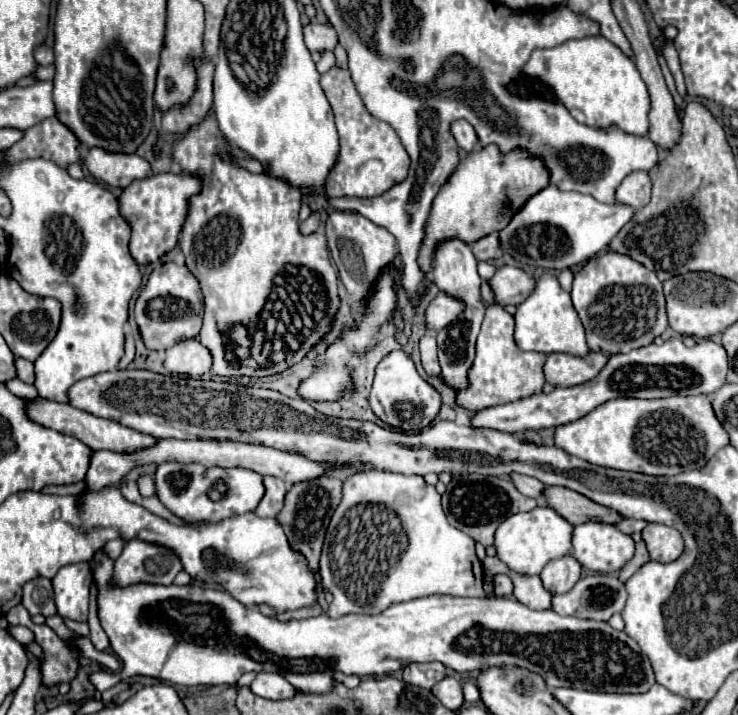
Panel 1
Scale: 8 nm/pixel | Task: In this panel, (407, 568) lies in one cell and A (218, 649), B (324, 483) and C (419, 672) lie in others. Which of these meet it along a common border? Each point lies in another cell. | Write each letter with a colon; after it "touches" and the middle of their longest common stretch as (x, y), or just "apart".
A: touches (403, 602)
B: touches (324, 537)
C: apart

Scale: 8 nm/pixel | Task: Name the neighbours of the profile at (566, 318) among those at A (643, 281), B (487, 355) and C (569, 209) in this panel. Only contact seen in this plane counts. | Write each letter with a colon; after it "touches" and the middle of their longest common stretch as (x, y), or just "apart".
A: touches (580, 321)
B: touches (516, 343)
C: touches (548, 270)

